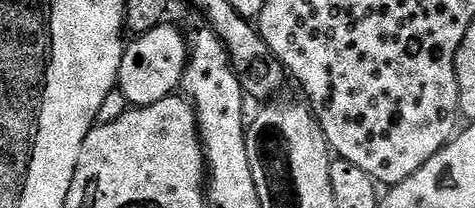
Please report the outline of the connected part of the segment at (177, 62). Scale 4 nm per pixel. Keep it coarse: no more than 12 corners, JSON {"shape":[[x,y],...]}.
{"shape":[[164,23],[126,44],[117,89],[146,107],[179,88],[188,40]]}

